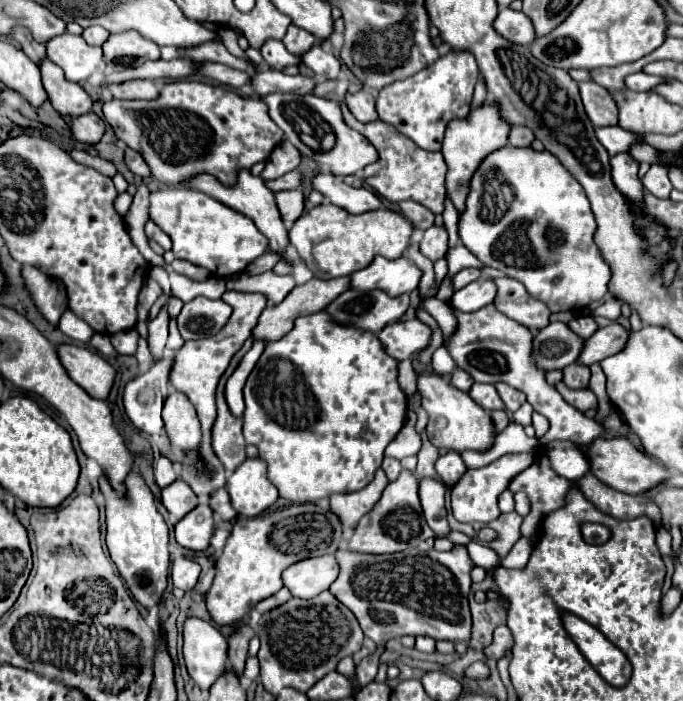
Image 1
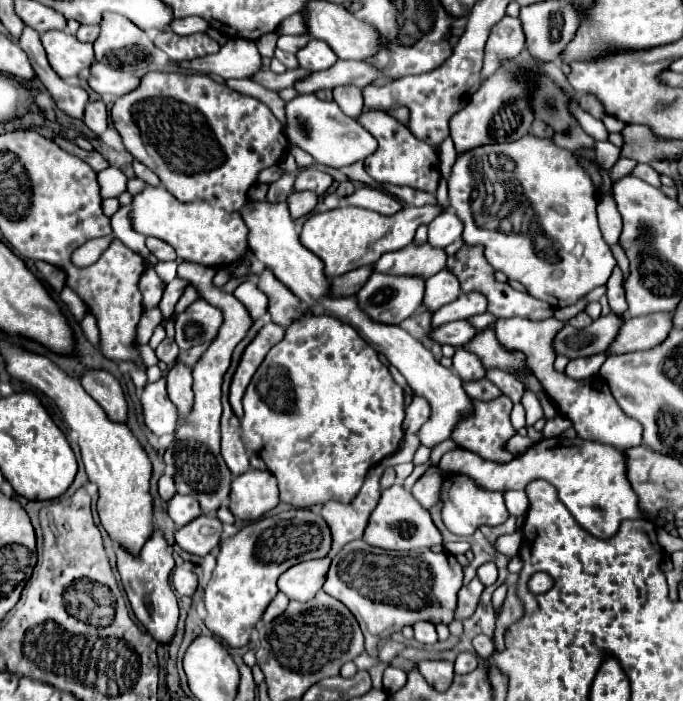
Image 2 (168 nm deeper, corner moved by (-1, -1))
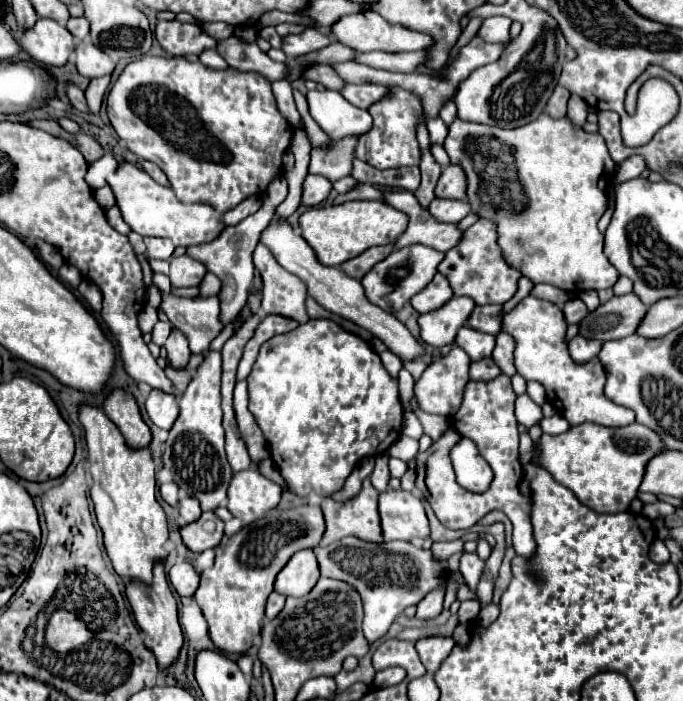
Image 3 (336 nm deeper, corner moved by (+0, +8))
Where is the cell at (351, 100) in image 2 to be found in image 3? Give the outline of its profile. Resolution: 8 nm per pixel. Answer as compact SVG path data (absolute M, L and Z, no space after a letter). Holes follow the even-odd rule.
M309 64L309 66L305 66L305 72L303 72L303 78L305 80L313 80L313 82L319 82L319 84L323 84L325 88L329 88L329 90L341 90L343 88L343 80L335 74L335 70L331 68L331 66L327 66L327 64Z

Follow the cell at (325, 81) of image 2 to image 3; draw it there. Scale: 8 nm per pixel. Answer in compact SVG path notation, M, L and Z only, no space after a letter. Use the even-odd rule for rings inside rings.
M425 50L421 52L399 52L399 54L385 54L385 52L367 52L361 54L357 60L375 66L375 68L385 68L391 72L415 72L421 66L425 66Z

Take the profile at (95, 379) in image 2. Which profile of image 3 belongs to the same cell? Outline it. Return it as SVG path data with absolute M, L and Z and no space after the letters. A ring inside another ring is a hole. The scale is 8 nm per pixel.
M113 390L107 396L107 400L103 404L103 410L109 416L109 420L121 430L129 448L141 450L141 448L149 446L151 430L143 422L141 414L139 414L139 406L137 406L135 398L129 392Z

